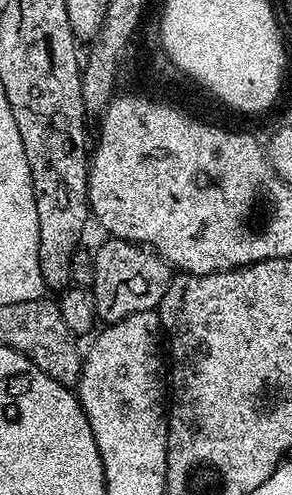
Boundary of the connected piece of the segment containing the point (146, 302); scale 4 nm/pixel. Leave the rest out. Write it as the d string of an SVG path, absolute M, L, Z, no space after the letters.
M110 237L95 250L91 261L97 273L91 289L97 297L97 317L102 323L121 322L135 312L157 310L163 296L169 293L169 263L144 245Z

